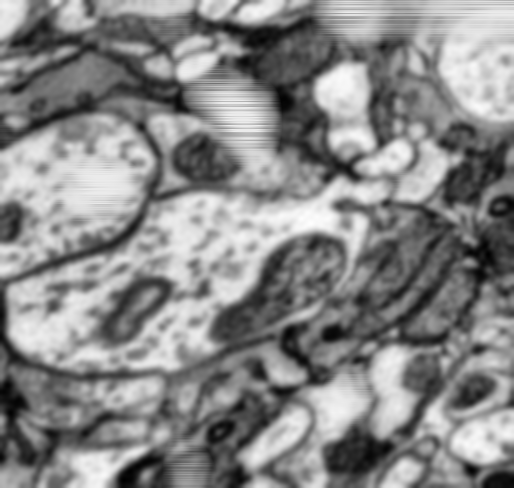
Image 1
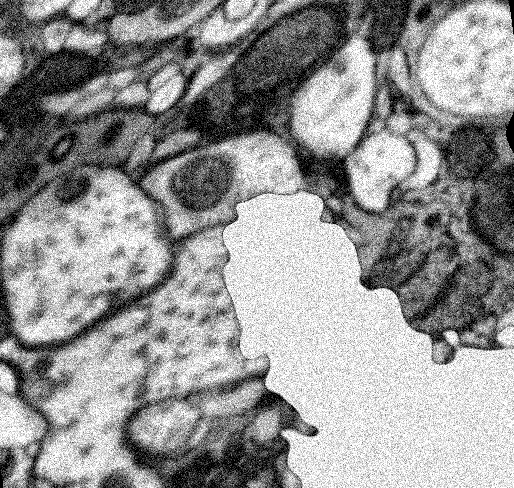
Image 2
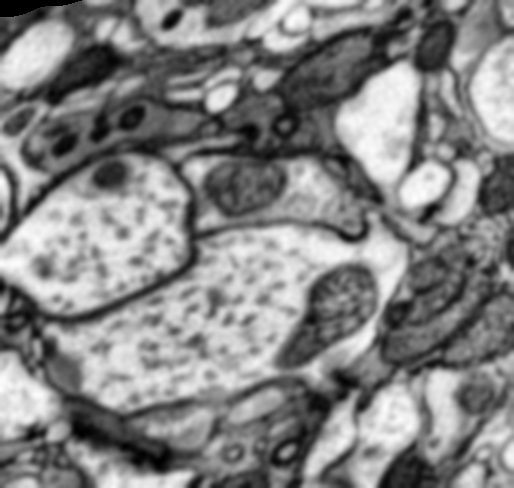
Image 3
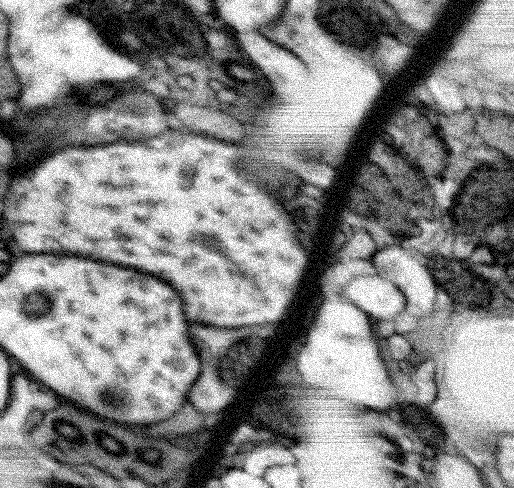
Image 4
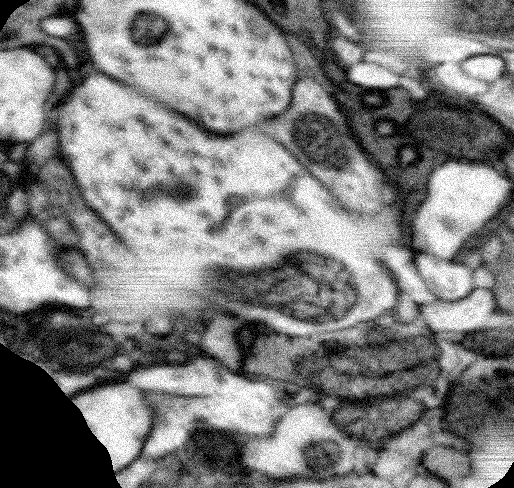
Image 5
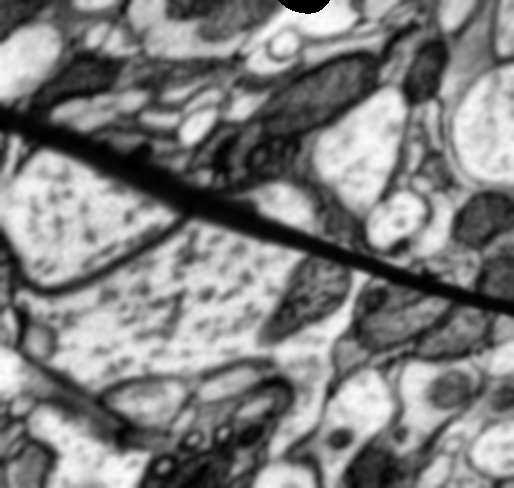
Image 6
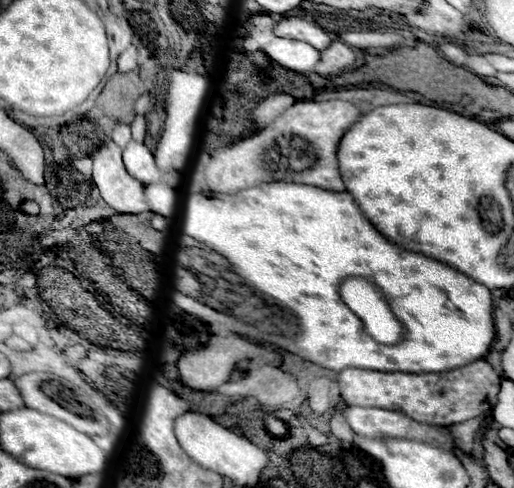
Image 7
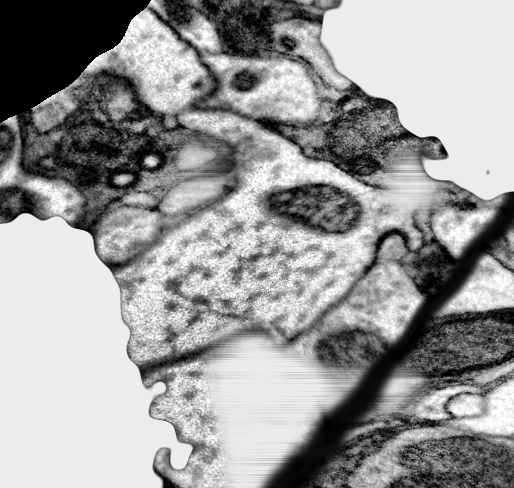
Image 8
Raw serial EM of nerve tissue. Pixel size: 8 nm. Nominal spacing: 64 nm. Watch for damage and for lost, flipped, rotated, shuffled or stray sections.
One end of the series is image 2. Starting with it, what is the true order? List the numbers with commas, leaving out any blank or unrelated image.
2, 8, 6, 3, 4, 5, 1, 7

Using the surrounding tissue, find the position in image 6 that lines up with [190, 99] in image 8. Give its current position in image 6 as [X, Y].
[290, 460]

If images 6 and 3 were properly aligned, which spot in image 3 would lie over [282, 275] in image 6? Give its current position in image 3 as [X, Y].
[304, 299]

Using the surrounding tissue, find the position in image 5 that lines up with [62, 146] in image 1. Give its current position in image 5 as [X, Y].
[243, 25]

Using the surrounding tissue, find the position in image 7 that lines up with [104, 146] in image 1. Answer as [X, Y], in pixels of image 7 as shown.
[395, 140]

